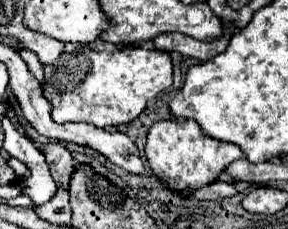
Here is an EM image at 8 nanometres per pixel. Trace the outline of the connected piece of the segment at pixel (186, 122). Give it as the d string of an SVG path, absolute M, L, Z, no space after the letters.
M170 119L154 123L150 127L144 153L152 173L160 181L164 181L164 185L174 193L182 193L186 189L200 189L204 185L214 183L214 179L218 179L218 175L226 171L232 161L244 157L238 145L222 143L204 135L200 125L192 119Z

